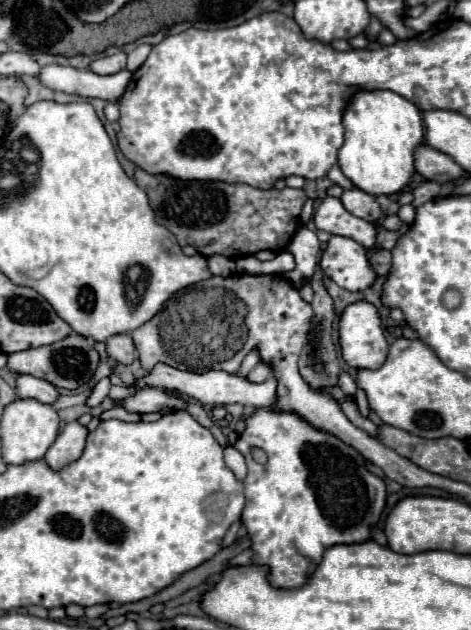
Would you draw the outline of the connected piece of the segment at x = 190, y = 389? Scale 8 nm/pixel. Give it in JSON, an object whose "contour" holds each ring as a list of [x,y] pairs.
{"contour":[[[156,364],[146,376],[136,380],[134,388],[136,390],[142,390],[142,388],[176,390],[182,396],[190,396],[202,404],[212,404],[212,406],[226,406],[232,402],[240,402],[248,410],[272,406],[276,400],[276,380],[274,378],[268,378],[262,384],[252,384],[244,378],[238,378],[236,374],[226,374],[226,372],[218,372],[218,370],[208,370],[204,374],[196,374],[196,372],[182,372],[182,370],[176,370],[176,368],[166,366],[166,364]]]}

